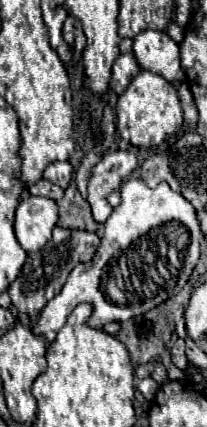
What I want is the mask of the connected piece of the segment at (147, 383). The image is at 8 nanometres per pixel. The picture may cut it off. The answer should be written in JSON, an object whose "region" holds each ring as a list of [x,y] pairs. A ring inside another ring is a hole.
{"region":[[[144,377],[144,379],[138,383],[138,391],[140,391],[148,401],[152,401],[154,395],[156,395],[156,391],[158,391],[158,383],[156,383],[152,377]]]}

